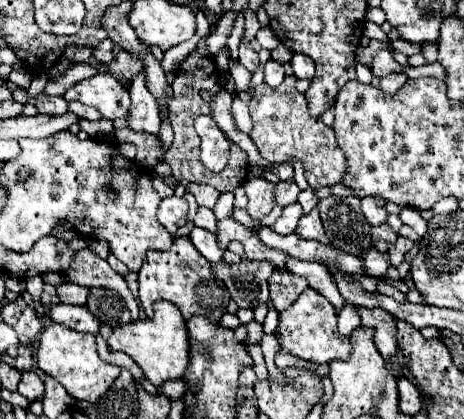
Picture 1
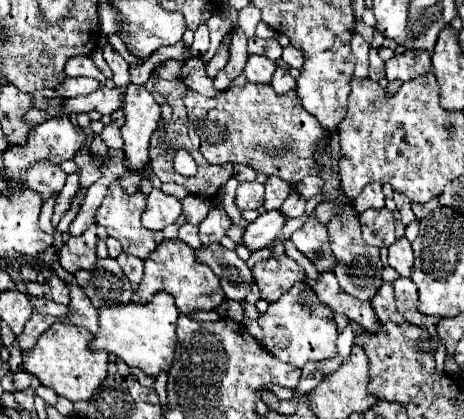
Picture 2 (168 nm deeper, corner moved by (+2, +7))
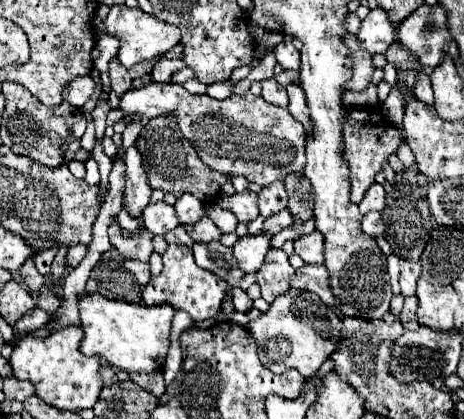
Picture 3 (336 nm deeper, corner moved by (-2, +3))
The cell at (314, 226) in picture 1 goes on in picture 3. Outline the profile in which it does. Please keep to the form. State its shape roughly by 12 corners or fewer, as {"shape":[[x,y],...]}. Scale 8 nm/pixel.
{"shape":[[320,231],[294,241],[304,263],[324,263],[324,237]]}

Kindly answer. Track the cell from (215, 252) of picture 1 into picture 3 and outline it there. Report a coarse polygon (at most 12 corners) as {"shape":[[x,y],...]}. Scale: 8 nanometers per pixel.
{"shape":[[182,225],[168,231],[168,243],[188,245],[194,243]]}

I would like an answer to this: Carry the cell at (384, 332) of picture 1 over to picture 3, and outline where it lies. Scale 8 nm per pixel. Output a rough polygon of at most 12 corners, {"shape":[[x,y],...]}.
{"shape":[[304,265],[290,287],[312,291],[338,309],[324,265]]}

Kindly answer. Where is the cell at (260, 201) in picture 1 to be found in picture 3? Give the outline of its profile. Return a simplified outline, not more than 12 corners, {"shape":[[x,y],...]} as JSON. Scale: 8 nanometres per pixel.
{"shape":[[256,193],[220,195],[218,205],[240,223],[258,217]]}

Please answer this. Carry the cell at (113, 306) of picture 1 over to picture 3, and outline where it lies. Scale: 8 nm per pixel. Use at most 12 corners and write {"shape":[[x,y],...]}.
{"shape":[[100,259],[88,293],[142,303],[142,285],[114,259]]}

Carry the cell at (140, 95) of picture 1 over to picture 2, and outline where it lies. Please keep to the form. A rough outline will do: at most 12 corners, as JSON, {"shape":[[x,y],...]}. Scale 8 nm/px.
{"shape":[[142,85],[124,93],[124,153],[142,171],[160,105]]}

